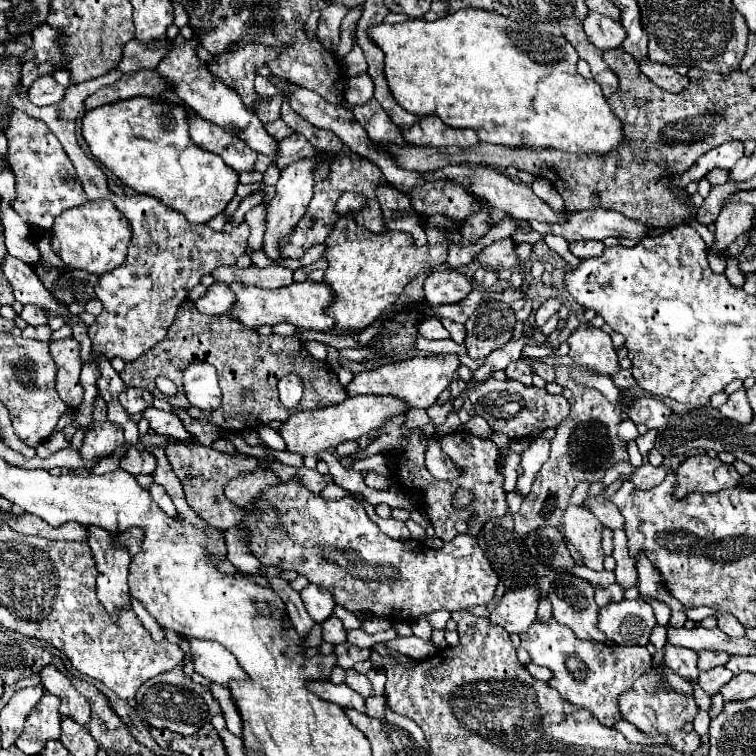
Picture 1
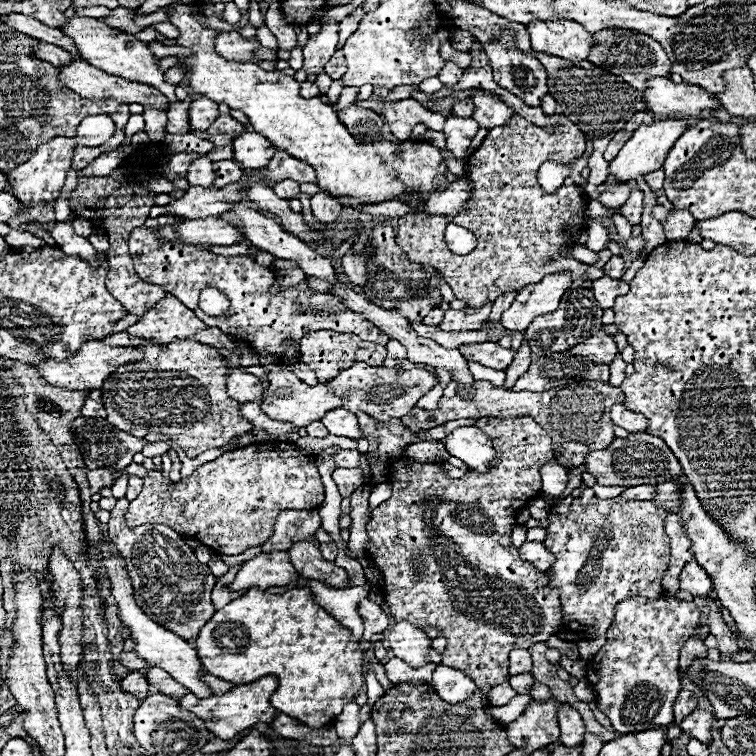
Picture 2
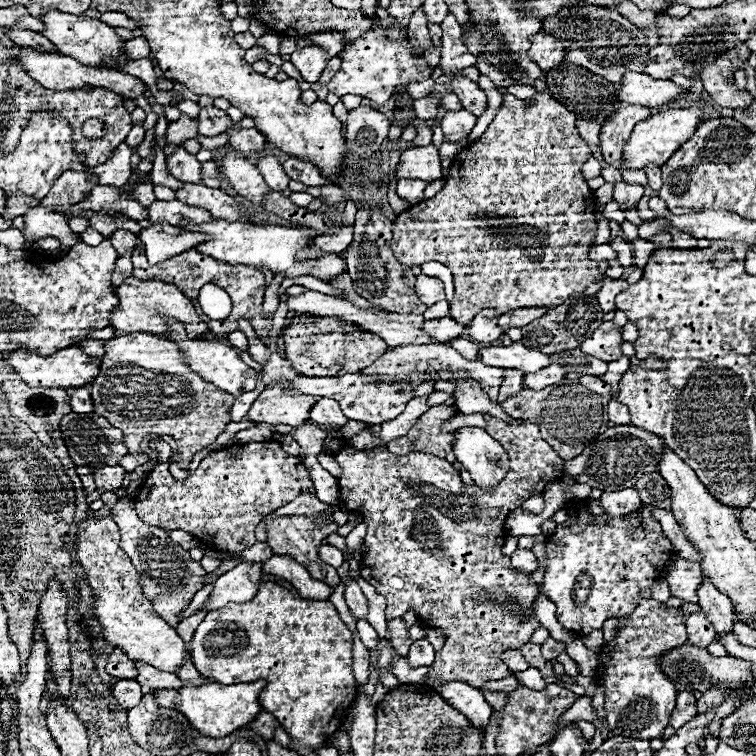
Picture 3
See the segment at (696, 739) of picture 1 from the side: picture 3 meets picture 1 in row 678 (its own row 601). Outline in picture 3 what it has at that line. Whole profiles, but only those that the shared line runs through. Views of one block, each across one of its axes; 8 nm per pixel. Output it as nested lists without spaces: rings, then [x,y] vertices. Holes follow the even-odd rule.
[[[654,598],[638,600],[632,614],[622,618],[624,624],[610,640],[610,656],[600,654],[596,680],[604,690],[604,708],[608,728],[616,736],[652,740],[660,738],[670,724],[670,714],[676,704],[676,688],[672,680],[660,670],[660,656],[686,642],[688,614],[680,608],[666,608]]]

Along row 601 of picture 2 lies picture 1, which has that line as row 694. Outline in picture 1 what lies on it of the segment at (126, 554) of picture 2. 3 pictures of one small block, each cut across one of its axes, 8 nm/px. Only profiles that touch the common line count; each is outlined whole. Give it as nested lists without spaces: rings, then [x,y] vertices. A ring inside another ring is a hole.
[[[182,664],[174,666],[172,670],[158,674],[150,680],[146,680],[140,690],[136,692],[136,712],[140,716],[140,720],[148,722],[154,728],[166,728],[184,736],[194,734],[200,726],[204,726],[204,722],[210,722],[212,714],[222,712],[220,704],[214,700],[214,696],[210,694],[208,686],[202,684],[194,684],[190,676],[184,674]]]

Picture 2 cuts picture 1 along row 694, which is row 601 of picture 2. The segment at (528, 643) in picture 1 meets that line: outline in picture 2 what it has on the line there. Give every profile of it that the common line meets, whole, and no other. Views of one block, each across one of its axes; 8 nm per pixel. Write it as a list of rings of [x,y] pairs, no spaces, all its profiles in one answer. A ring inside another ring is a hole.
[[[580,484],[566,498],[552,504],[544,546],[554,552],[556,564],[546,574],[550,578],[548,586],[556,586],[562,590],[560,602],[564,624],[568,630],[580,632],[582,628],[586,632],[604,636],[614,618],[616,602],[632,598],[632,594],[648,594],[650,598],[658,598],[660,594],[664,594],[660,580],[670,562],[670,538],[664,532],[664,520],[668,514],[670,512],[660,508],[654,500],[624,500],[622,496],[600,500],[586,484]]]

